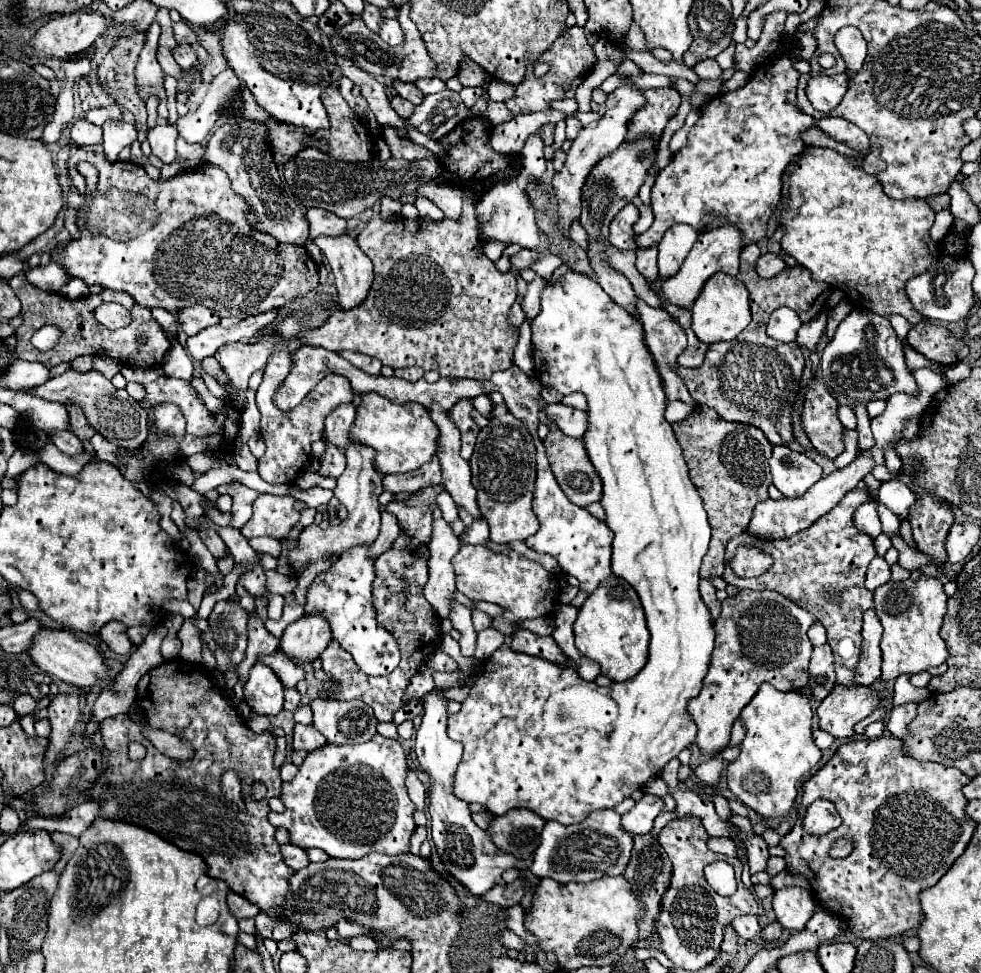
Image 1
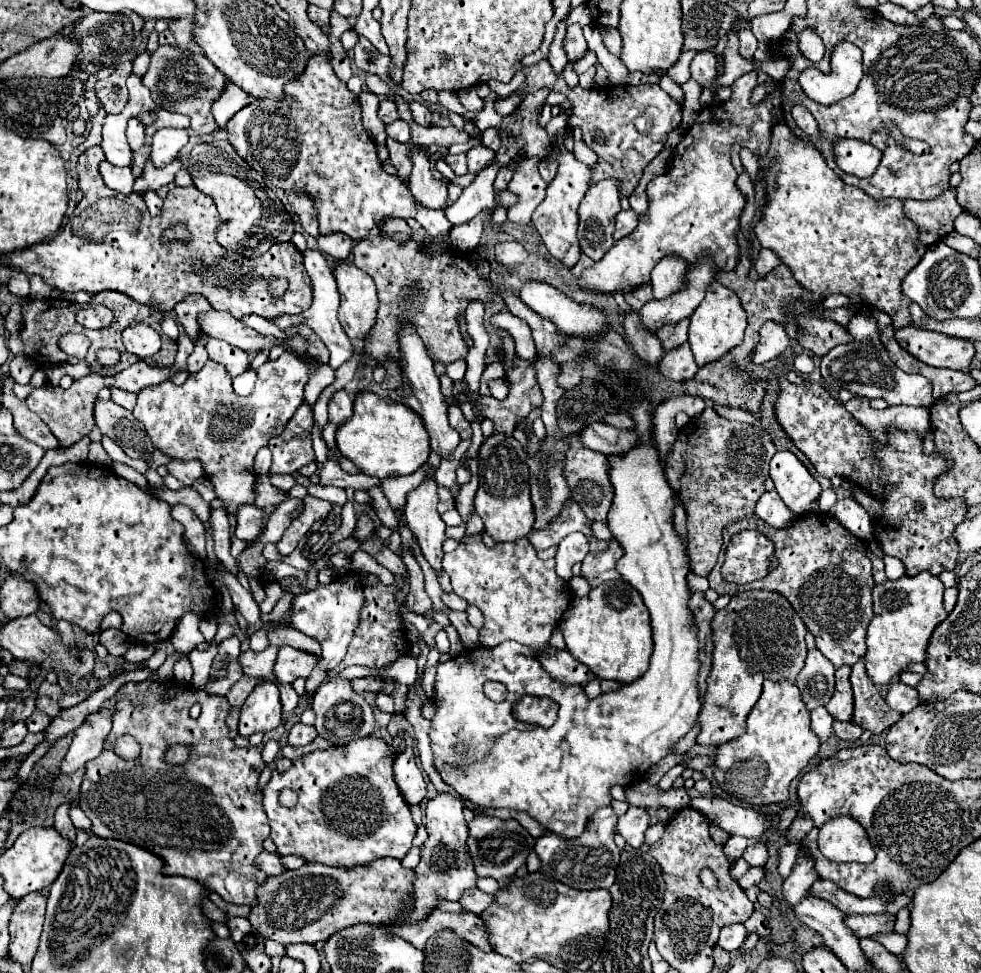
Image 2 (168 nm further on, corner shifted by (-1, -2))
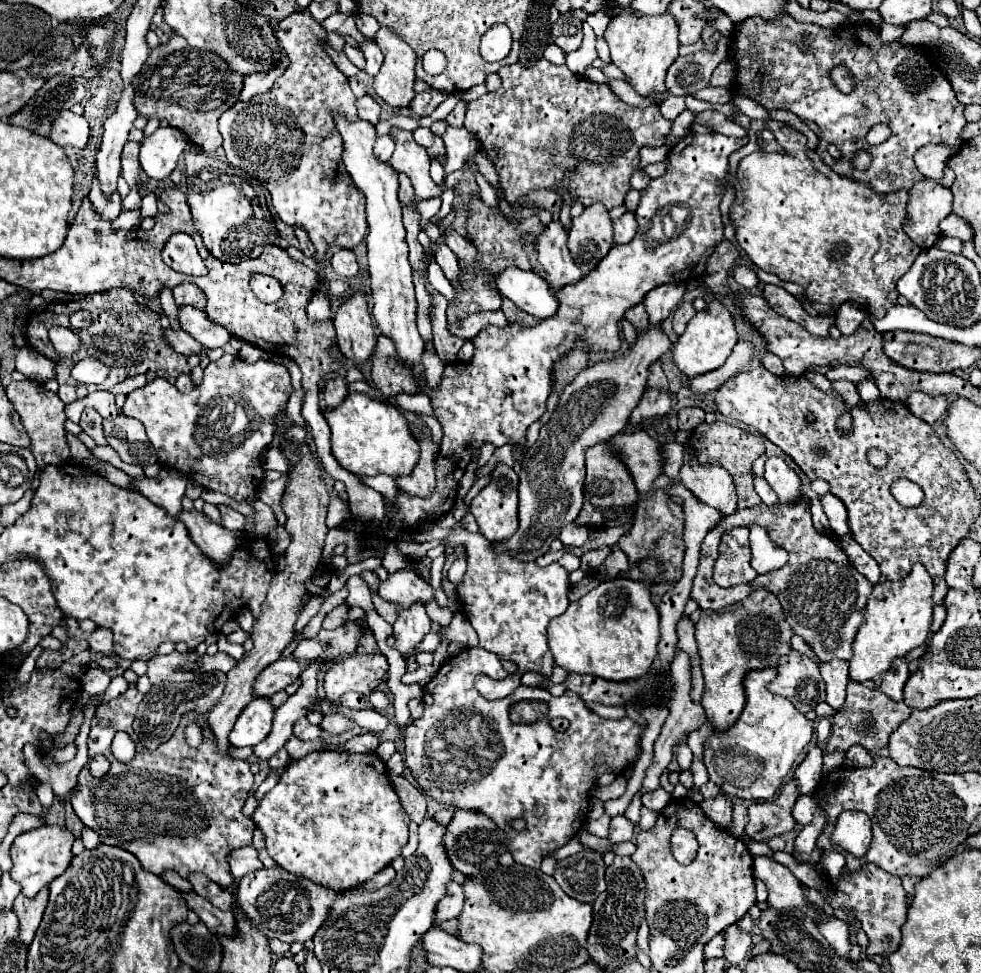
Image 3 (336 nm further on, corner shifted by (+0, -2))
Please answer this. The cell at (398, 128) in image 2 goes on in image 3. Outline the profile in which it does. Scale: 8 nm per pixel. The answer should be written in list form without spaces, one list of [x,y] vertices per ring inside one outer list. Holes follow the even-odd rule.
[[[388,134],[376,140],[376,144],[374,144],[374,156],[378,156],[378,160],[388,162],[390,156],[392,156],[392,152],[394,152],[394,140]]]

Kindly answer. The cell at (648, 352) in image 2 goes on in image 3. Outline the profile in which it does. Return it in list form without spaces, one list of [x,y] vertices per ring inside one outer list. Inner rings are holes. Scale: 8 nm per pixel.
[[[654,362],[654,364],[650,366],[648,388],[654,388],[654,390],[666,390],[666,388],[668,388],[668,380],[666,380],[666,374],[662,372],[660,362]]]

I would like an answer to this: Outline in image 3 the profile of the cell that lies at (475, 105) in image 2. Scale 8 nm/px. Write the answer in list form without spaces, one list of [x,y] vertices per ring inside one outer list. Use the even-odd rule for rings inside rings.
[[[538,60],[532,68],[524,68],[524,66],[520,66],[520,64],[510,64],[510,66],[504,66],[500,72],[500,78],[502,78],[502,86],[496,90],[496,92],[488,92],[488,94],[484,94],[484,96],[480,96],[478,100],[472,100],[472,102],[468,102],[468,112],[466,112],[466,118],[464,118],[464,128],[468,128],[470,132],[474,132],[474,136],[478,138],[478,142],[480,142],[480,150],[488,156],[488,160],[494,164],[494,170],[498,172],[498,176],[500,176],[500,184],[502,184],[502,190],[504,190],[504,194],[506,194],[506,202],[510,204],[510,206],[514,206],[514,204],[524,204],[524,202],[520,202],[524,196],[528,196],[532,190],[554,190],[554,192],[558,192],[556,188],[554,188],[554,182],[558,182],[560,186],[564,186],[566,190],[568,190],[568,194],[570,194],[570,198],[572,198],[572,204],[574,202],[580,202],[582,206],[590,206],[590,204],[594,204],[594,202],[602,202],[608,210],[610,208],[616,208],[616,206],[620,206],[620,204],[624,204],[624,196],[628,194],[628,190],[630,190],[630,176],[632,176],[632,172],[638,168],[638,162],[640,162],[640,148],[642,146],[650,146],[650,148],[658,148],[658,146],[662,146],[664,144],[664,140],[666,140],[666,134],[670,132],[670,126],[672,126],[672,122],[670,120],[666,120],[662,114],[660,114],[660,108],[656,106],[656,104],[650,104],[650,106],[646,106],[646,108],[636,108],[636,106],[630,106],[630,104],[624,104],[616,94],[612,94],[612,90],[606,86],[606,84],[596,84],[596,82],[590,82],[588,78],[584,78],[582,74],[574,74],[574,72],[570,72],[566,66],[556,66],[556,64],[552,64],[552,62],[548,62],[548,60]]]

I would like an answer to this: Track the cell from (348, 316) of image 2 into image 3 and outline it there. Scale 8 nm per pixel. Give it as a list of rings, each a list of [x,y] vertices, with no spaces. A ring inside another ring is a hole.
[[[354,292],[340,304],[334,316],[334,328],[340,352],[356,366],[364,364],[374,354],[376,334],[364,292]]]

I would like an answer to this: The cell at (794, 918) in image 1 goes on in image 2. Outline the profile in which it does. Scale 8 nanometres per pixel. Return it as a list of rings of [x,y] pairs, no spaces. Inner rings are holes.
[[[801,848],[799,850],[799,860],[797,860],[797,866],[793,868],[793,872],[791,872],[791,876],[785,880],[785,884],[783,884],[783,898],[787,900],[787,904],[793,908],[795,904],[799,904],[805,896],[807,896],[807,892],[809,892],[809,888],[811,888],[811,884],[815,882],[815,880],[819,880],[819,876],[817,876],[817,872],[815,872],[815,868],[813,868],[813,860],[811,860],[811,856]]]

